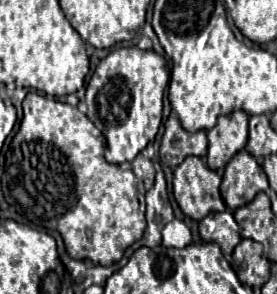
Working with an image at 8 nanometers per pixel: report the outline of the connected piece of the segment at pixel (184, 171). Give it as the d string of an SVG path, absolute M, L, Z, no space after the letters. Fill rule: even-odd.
M186 157L176 169L174 169L174 181L172 181L172 191L174 191L174 199L180 205L182 213L194 221L204 219L208 213L212 211L224 211L224 203L220 201L218 195L220 189L220 175L212 169L208 169L208 165L204 163L204 159L200 157Z

